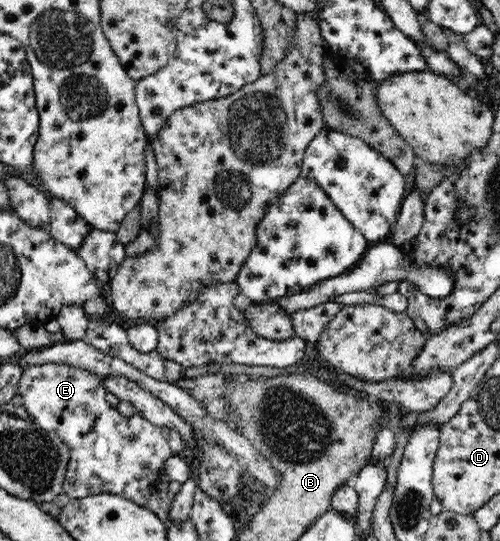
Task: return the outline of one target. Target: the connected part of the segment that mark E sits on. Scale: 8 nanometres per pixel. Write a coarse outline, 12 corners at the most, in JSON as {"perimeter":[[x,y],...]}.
{"perimeter":[[24,367],[29,419],[69,447],[61,493],[146,505],[174,455],[102,378]]}

